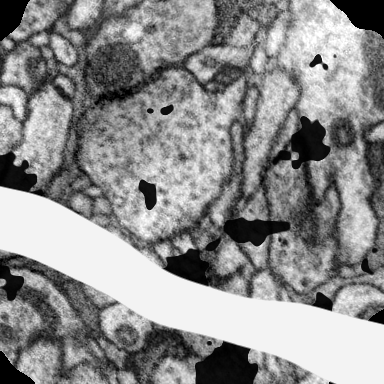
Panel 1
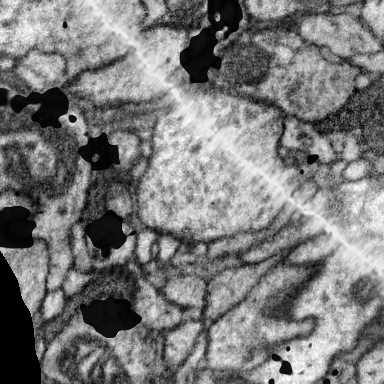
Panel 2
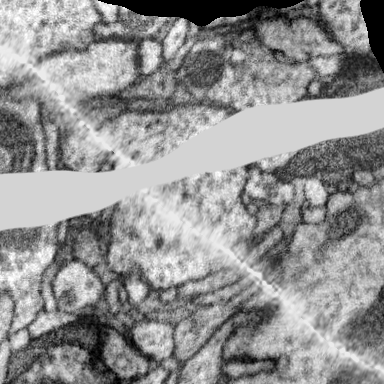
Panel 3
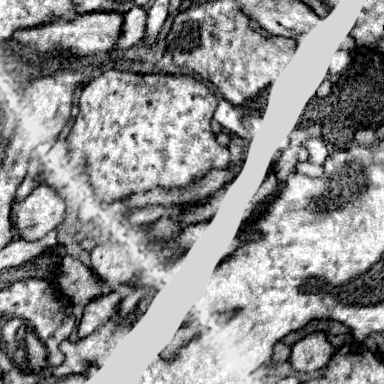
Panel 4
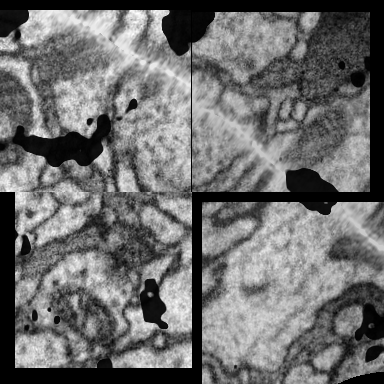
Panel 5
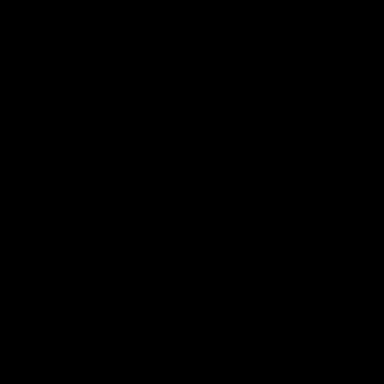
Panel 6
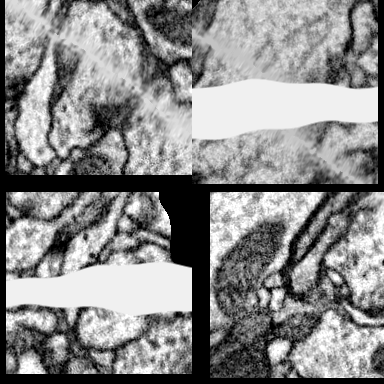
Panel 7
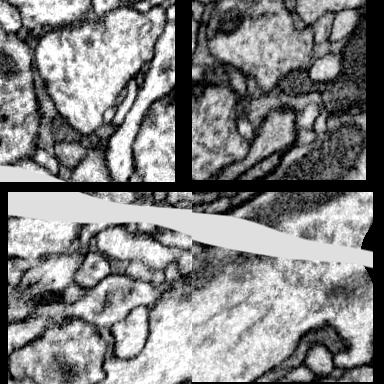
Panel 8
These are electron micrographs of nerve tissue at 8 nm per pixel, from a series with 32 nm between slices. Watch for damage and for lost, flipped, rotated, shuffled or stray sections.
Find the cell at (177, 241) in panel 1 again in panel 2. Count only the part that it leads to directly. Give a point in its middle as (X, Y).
(168, 244)

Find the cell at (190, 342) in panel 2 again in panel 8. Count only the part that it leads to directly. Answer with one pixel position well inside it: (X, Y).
(131, 336)

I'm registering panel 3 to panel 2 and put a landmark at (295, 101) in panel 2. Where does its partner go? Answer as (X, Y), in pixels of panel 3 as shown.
(247, 100)

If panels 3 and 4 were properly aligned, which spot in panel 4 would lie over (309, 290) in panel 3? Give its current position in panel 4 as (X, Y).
(309, 246)

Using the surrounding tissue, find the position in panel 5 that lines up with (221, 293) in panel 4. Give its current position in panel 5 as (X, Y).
(256, 266)

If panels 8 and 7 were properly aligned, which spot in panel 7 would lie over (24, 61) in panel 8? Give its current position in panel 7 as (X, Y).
(153, 35)

